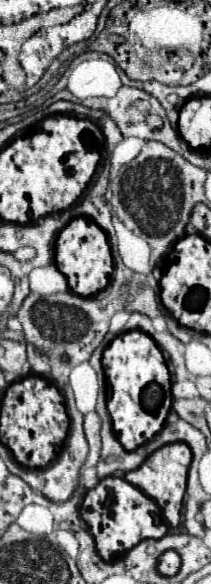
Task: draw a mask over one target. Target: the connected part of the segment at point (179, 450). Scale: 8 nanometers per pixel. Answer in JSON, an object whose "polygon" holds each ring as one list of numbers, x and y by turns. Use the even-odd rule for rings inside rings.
{"polygon":[[174,442,174,444,168,444,160,450,156,450,154,454,150,454,148,460,140,468,126,472,126,476,124,476,130,484,140,488,154,502,158,502,158,506,162,508,162,512,172,528,176,528,180,524,180,512,182,512,182,500,184,500,184,492,186,492,186,478,188,478,190,462,192,462,190,448,182,442]]}

